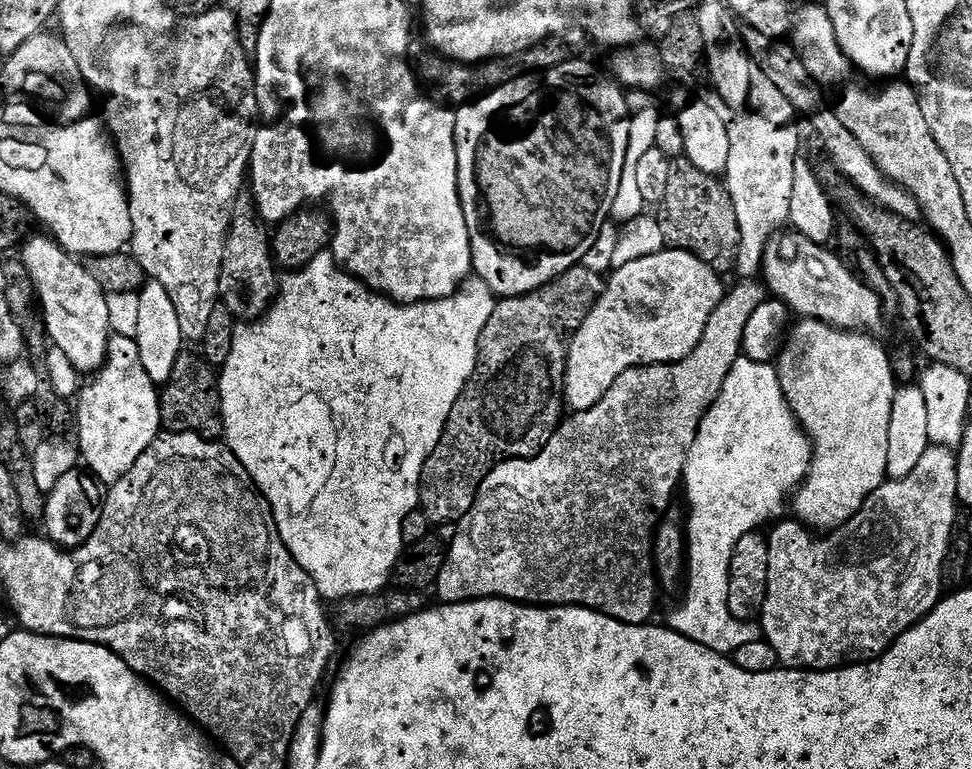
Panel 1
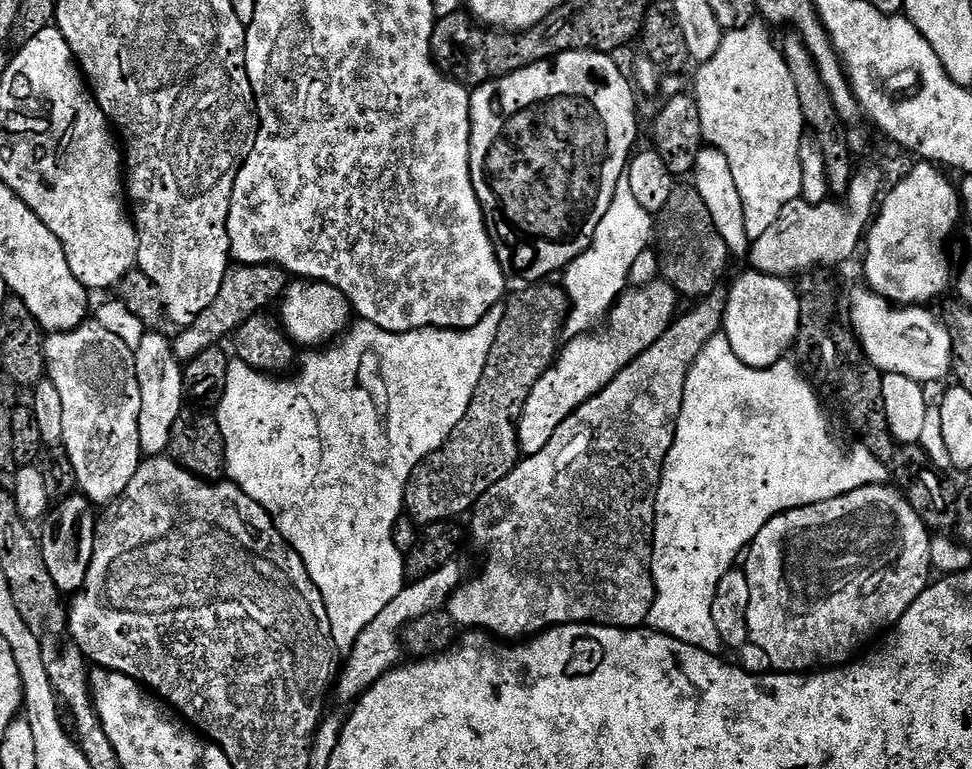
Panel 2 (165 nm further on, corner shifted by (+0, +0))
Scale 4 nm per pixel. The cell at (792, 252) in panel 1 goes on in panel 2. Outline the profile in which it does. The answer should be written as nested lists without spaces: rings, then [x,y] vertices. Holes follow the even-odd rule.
[[[864,286],[849,298],[848,304],[847,323],[859,340],[863,355],[881,374],[902,374],[925,386],[950,376],[954,368],[952,334],[945,321],[943,324],[928,312],[932,310],[924,306],[897,306]]]

